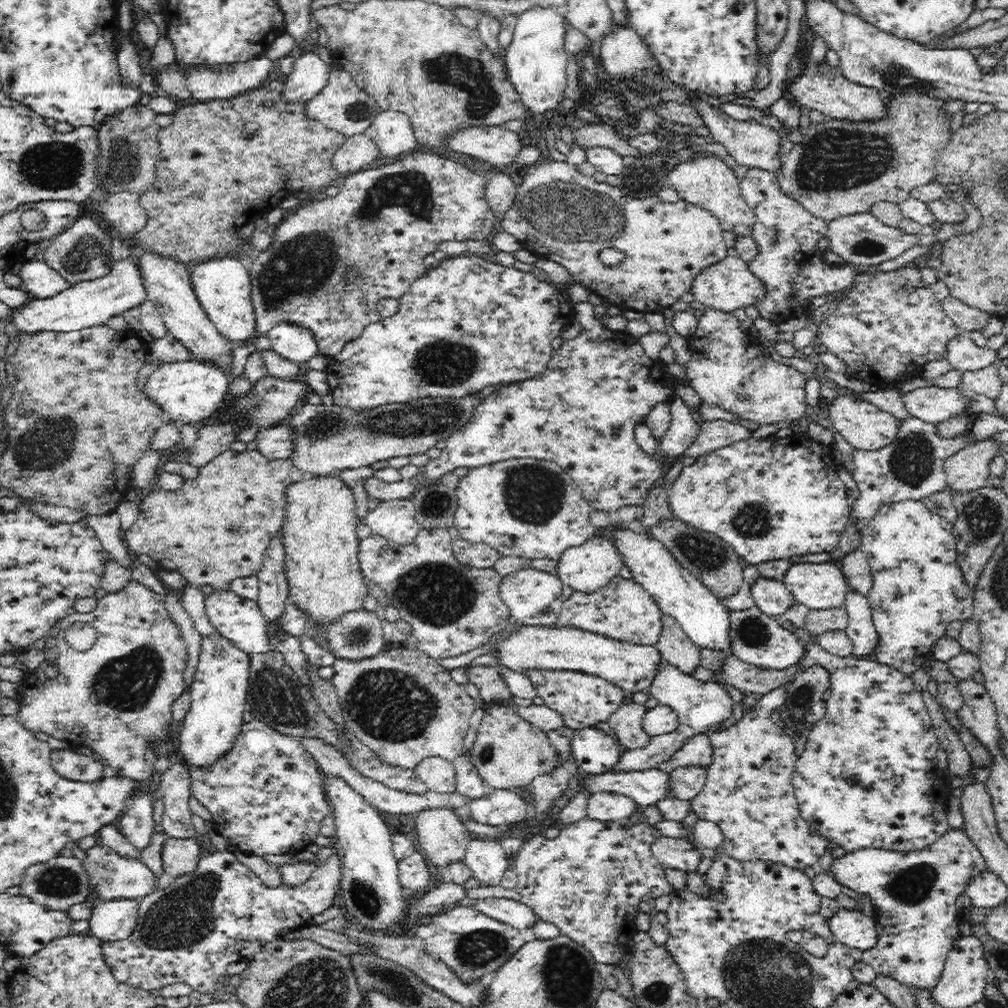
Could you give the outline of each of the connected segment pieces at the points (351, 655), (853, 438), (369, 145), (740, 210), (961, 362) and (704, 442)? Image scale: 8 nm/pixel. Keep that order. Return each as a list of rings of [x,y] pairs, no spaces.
[[[364,608],[348,612],[327,628],[327,642],[336,658],[359,660],[379,654],[387,648],[382,622],[374,611]]]
[[[839,393],[830,399],[826,406],[830,422],[838,437],[849,442],[854,449],[872,450],[887,446],[896,432],[896,417],[891,413],[880,410],[874,404]]]
[[[363,132],[349,135],[342,148],[334,155],[334,167],[347,175],[368,168],[382,156],[375,139]]]
[[[710,154],[697,156],[688,162],[680,162],[668,174],[666,186],[678,191],[681,200],[710,212],[720,223],[722,231],[738,235],[751,235],[754,227],[754,212],[748,205],[738,178],[721,158]]]
[[[962,334],[948,343],[947,361],[954,370],[975,371],[992,364],[996,351],[978,346],[969,335]]]
[[[720,419],[701,424],[701,431],[695,444],[692,444],[682,456],[694,457],[719,450],[752,437],[752,428],[741,423]]]

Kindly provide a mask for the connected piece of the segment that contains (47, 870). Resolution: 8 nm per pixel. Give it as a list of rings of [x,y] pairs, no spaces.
[[[57,855],[44,862],[30,864],[24,868],[20,878],[20,895],[46,907],[48,910],[67,911],[73,904],[80,904],[88,890],[88,879],[80,859]]]

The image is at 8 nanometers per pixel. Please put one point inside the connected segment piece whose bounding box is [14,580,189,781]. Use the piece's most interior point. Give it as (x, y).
(115, 698)

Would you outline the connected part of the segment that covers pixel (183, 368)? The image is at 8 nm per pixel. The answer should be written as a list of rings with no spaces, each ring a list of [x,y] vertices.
[[[194,360],[159,365],[146,381],[143,393],[148,401],[162,409],[164,421],[176,426],[194,424],[218,413],[228,395],[228,379],[224,371]]]

